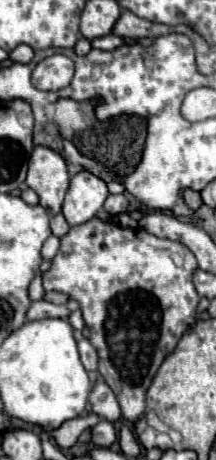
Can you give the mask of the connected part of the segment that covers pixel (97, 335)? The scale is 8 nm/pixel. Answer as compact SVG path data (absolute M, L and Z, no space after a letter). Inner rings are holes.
M92 218L90 222L72 226L60 238L60 250L54 256L50 270L44 274L44 290L68 294L80 304L84 322L90 328L90 342L100 356L98 372L116 394L122 408L122 418L132 424L144 416L146 392L158 368L176 348L190 322L196 320L196 306L200 302L200 296L192 284L192 274L196 268L198 262L194 254L180 242L158 238L142 228L130 230L120 228L114 222Z

